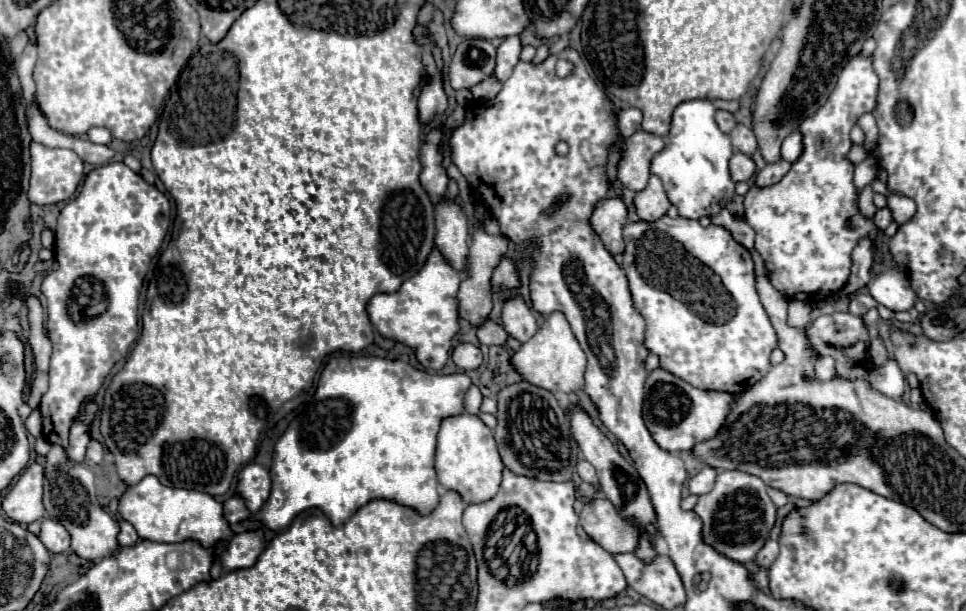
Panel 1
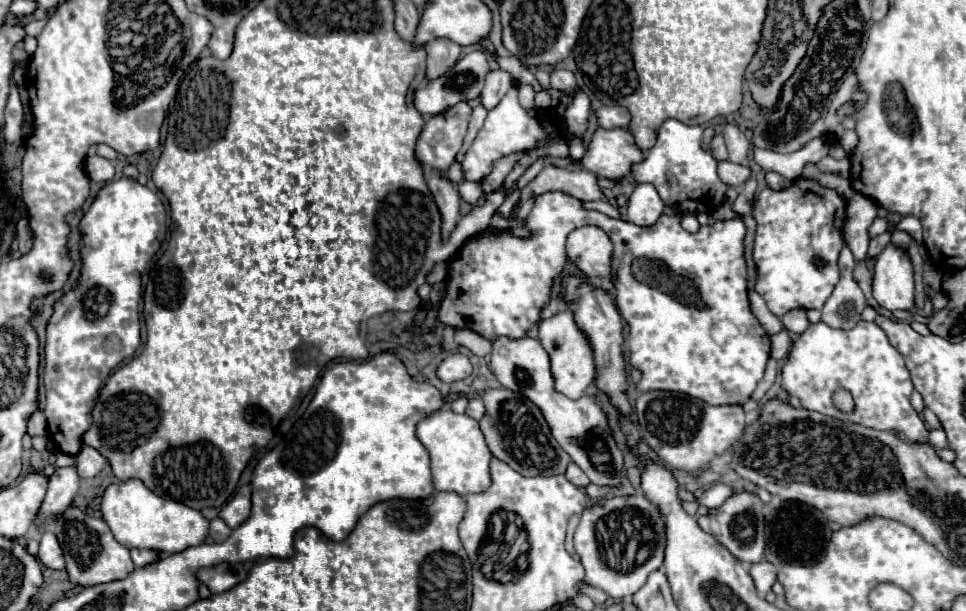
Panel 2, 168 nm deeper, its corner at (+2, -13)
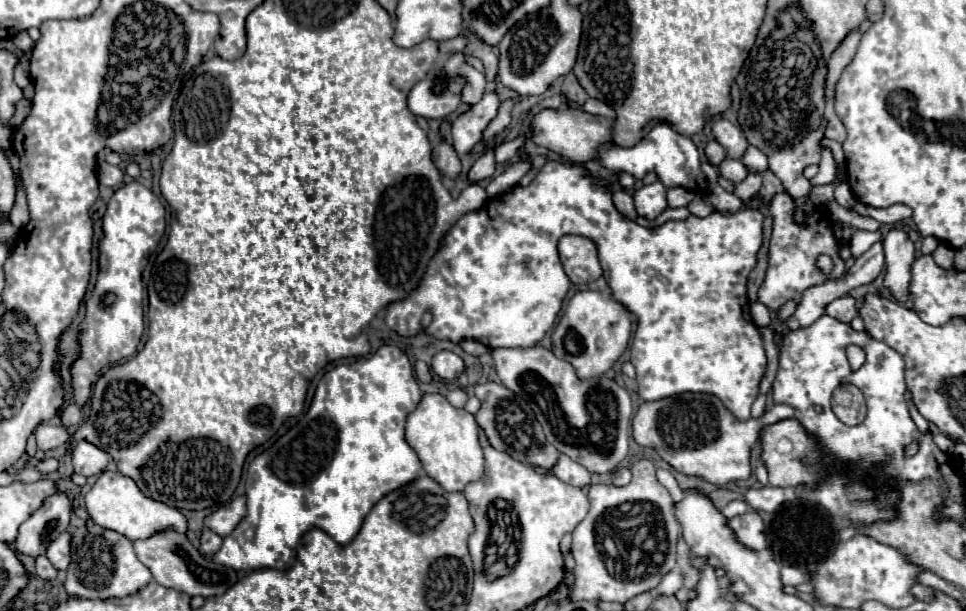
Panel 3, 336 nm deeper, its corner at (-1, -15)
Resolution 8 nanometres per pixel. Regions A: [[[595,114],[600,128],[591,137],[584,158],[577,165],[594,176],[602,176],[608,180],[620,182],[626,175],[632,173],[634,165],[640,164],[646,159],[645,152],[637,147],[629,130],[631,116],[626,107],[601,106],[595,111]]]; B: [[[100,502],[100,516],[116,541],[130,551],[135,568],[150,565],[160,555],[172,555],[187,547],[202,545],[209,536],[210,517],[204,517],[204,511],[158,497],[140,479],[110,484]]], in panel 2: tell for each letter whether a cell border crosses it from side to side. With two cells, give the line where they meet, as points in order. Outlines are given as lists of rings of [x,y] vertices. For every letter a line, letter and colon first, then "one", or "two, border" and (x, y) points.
A: two, border (600, 128), (614, 128), (628, 129)
B: two, border (128, 549), (132, 547), (150, 548), (160, 554)

